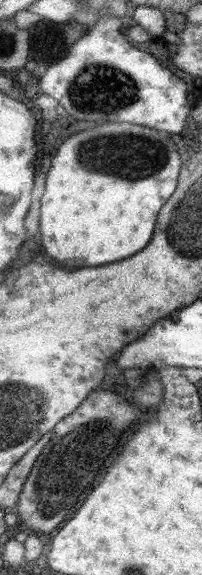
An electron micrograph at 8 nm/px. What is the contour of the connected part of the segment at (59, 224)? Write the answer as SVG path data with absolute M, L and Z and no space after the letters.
M107 121L99 123L99 125L89 124L89 130L83 130L79 134L73 134L67 142L63 142L63 146L59 148L51 170L47 174L47 186L45 186L45 194L41 198L41 246L45 250L45 254L53 256L57 262L65 262L67 266L75 266L75 258L77 258L77 268L85 268L85 266L103 266L109 262L117 262L123 260L125 256L133 256L135 252L143 250L155 230L155 222L157 222L157 214L163 208L163 204L171 198L171 194L177 188L177 178L179 178L179 170L181 168L181 156L177 152L177 146L171 142L171 136L165 132L157 132L157 129L131 124L128 122L111 122Z

